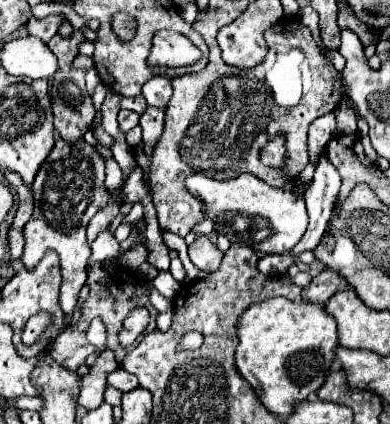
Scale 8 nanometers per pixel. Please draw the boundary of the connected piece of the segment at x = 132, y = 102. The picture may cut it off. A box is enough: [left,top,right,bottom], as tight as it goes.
[122,95,146,113]

